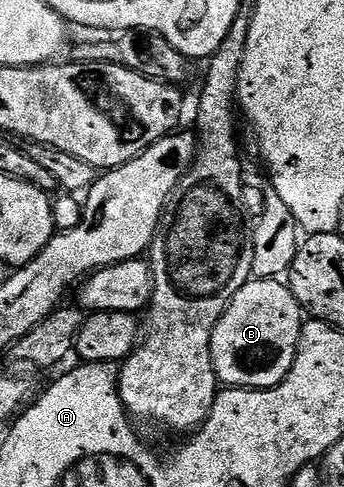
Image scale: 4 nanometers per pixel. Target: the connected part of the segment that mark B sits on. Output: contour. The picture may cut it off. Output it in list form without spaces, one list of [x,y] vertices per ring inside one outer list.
[[[250,278],[221,314],[211,337],[211,361],[226,388],[264,389],[279,385],[295,361],[303,312],[281,279]]]

